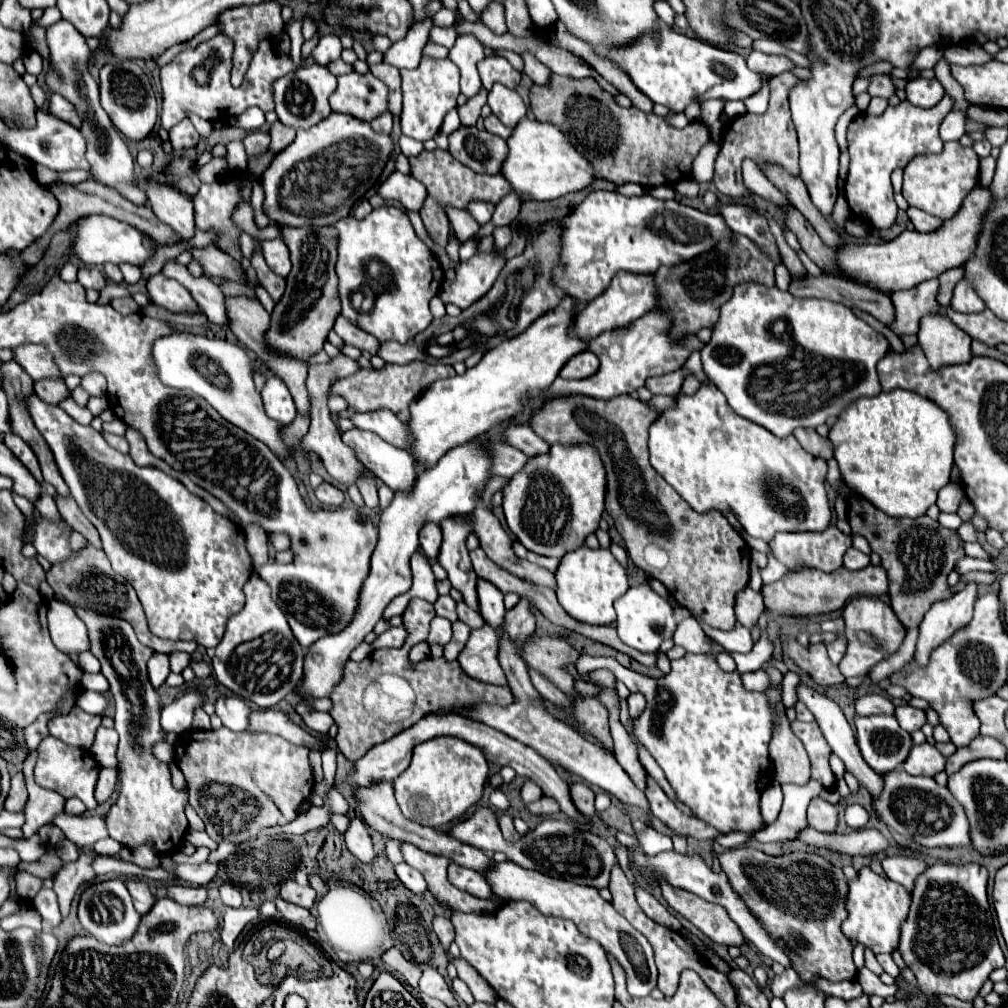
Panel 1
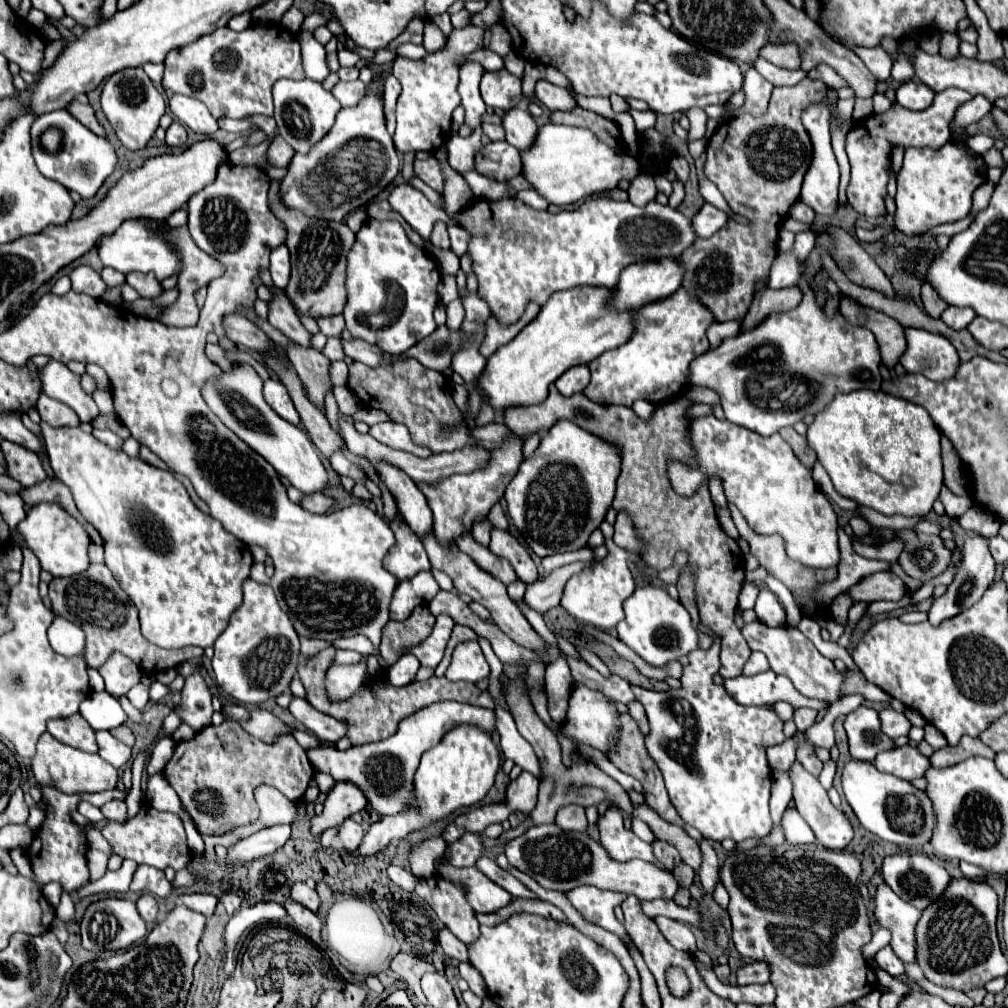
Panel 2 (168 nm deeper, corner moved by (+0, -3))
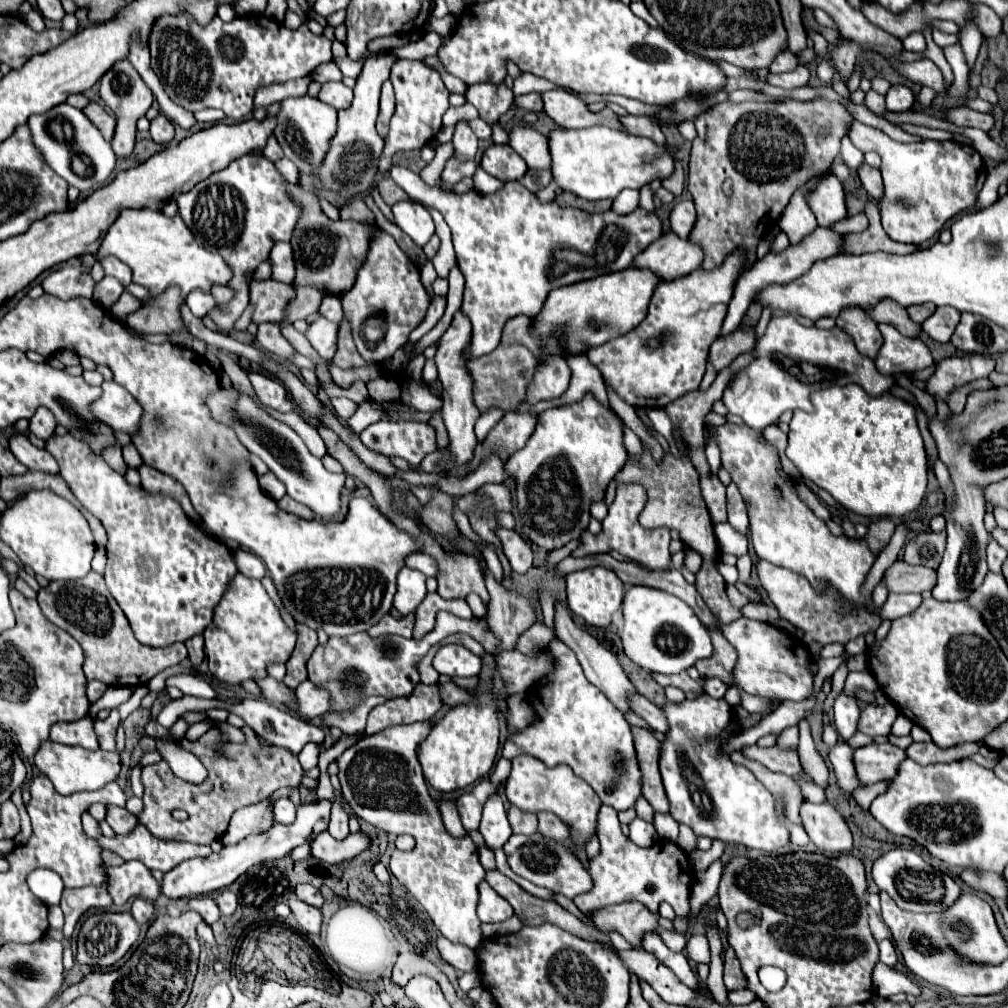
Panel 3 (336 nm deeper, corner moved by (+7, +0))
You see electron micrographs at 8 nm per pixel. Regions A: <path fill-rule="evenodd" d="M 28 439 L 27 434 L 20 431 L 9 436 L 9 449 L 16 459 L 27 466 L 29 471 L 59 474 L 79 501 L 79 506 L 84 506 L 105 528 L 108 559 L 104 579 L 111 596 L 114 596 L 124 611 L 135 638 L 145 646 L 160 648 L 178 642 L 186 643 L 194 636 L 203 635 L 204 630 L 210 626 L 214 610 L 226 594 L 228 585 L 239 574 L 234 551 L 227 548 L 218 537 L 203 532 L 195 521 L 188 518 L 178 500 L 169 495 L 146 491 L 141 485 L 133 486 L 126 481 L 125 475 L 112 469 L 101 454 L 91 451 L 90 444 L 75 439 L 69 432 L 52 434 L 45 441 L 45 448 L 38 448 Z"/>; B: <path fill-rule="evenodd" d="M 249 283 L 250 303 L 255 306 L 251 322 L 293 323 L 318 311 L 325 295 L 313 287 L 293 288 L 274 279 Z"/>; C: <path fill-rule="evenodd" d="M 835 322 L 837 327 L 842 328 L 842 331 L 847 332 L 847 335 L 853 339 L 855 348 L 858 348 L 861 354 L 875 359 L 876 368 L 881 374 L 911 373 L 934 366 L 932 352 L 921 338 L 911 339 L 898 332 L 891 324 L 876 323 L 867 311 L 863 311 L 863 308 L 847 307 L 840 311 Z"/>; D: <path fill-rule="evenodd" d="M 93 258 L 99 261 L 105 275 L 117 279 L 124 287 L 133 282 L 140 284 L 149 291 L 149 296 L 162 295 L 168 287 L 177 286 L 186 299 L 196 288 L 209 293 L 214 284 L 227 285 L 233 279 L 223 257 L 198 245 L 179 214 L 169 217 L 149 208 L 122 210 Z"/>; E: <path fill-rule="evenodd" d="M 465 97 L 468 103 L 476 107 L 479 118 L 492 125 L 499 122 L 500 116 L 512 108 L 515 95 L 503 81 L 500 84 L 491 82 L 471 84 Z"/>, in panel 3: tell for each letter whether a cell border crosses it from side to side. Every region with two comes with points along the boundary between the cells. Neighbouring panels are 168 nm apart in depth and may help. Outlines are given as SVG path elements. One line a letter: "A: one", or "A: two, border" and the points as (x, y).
A: two, border (44, 449), (54, 458), (59, 473)
B: two, border (295, 289), (295, 298), (288, 307), (286, 318), (283, 322)
C: two, border (878, 323), (877, 328), (882, 336), (882, 342), (874, 356), (875, 358)
D: two, border (99, 261), (108, 255), (119, 258), (129, 267), (133, 281)
E: one

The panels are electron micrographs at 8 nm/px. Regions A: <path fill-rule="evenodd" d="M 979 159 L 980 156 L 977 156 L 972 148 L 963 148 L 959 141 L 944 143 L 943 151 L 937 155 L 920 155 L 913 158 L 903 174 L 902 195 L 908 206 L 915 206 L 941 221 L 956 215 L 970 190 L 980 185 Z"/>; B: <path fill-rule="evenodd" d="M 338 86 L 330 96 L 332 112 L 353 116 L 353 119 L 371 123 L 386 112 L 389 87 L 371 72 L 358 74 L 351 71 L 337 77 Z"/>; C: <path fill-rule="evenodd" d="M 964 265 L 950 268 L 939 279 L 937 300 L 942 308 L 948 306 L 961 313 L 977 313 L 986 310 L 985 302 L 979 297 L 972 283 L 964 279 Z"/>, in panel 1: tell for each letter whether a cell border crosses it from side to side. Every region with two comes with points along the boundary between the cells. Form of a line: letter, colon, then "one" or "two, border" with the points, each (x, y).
A: one
B: one
C: two, border (963, 279), (954, 286), (949, 305)

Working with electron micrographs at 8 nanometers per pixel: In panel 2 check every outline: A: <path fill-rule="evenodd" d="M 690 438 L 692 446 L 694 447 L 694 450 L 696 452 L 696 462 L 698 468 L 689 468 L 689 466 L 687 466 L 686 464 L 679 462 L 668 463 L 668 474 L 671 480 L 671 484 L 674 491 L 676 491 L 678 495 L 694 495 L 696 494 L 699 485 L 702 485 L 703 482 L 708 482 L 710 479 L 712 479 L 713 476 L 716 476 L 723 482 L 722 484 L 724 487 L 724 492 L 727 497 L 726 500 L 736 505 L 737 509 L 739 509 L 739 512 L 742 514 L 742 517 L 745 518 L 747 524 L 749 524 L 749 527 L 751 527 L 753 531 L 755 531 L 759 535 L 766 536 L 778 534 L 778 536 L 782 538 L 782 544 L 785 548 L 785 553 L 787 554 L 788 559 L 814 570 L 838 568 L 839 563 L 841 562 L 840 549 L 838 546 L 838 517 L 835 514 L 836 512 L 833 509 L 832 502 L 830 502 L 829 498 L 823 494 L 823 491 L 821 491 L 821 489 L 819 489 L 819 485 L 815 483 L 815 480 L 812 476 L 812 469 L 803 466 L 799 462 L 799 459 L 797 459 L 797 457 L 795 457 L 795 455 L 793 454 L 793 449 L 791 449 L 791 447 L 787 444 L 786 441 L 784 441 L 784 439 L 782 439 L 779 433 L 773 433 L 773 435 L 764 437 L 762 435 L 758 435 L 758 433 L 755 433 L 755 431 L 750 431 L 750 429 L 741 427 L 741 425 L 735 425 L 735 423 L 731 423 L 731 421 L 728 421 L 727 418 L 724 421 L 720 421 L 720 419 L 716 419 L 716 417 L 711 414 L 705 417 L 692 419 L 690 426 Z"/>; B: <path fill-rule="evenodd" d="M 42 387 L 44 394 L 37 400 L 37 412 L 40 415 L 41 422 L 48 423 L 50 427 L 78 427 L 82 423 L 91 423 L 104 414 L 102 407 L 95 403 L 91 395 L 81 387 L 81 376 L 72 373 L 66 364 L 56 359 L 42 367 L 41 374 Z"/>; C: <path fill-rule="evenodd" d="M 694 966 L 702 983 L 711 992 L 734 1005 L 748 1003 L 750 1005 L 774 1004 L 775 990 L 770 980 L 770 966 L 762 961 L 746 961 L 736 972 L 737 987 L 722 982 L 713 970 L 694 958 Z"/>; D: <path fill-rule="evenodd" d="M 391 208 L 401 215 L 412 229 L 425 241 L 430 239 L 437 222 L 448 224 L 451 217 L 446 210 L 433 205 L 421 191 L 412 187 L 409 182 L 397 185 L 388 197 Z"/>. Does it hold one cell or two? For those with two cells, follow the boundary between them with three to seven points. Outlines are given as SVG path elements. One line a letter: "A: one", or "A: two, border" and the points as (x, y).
A: one
B: two, border (44, 394), (63, 402), (82, 421)
C: two, border (768, 981), (753, 983), (738, 986)
D: one

